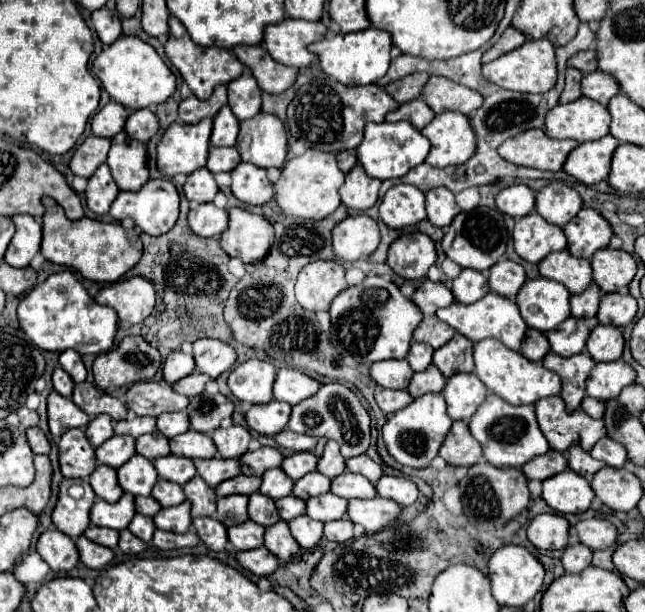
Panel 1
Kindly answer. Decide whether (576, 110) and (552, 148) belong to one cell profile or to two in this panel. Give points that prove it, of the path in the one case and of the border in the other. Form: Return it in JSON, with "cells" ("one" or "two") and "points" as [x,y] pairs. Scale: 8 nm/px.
{"cells":"two","points":[[544,128],[547,137],[550,137],[551,139],[572,139],[575,140],[578,144]]}

